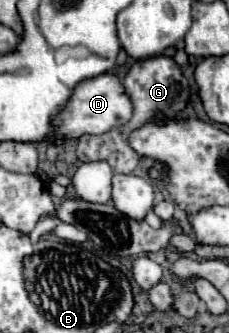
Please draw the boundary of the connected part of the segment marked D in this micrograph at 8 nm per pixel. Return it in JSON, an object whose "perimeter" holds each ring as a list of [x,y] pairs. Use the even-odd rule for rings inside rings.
{"perimeter":[[[103,73],[99,77],[93,77],[93,79],[79,83],[73,89],[69,103],[55,117],[57,133],[51,139],[51,143],[63,143],[65,139],[77,139],[85,133],[93,133],[93,135],[107,133],[113,127],[125,125],[131,119],[131,115],[133,115],[133,103],[131,103],[129,93],[123,87],[123,81],[113,73]]]}

